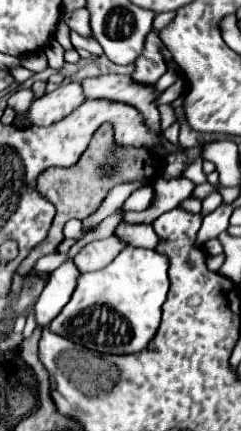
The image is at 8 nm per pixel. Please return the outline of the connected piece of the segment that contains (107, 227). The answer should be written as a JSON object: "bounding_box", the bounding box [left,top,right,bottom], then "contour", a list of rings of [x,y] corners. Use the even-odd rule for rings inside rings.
{"bounding_box":[70,212,124,256],"contour":[[[124,212],[114,213],[108,218],[105,218],[102,222],[100,222],[92,232],[88,232],[85,237],[78,241],[72,248],[70,248],[70,254],[74,256],[80,248],[83,248],[87,243],[90,243],[94,240],[101,240],[111,236],[114,232],[114,229],[117,225],[122,221],[124,216]]]}

